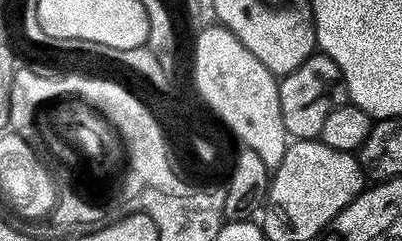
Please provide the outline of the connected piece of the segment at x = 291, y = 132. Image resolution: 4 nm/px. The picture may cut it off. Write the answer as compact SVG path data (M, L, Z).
M312 54L308 60L301 62L297 70L278 81L281 104L281 117L288 137L295 140L314 140L325 126L325 118L333 114L342 104L348 103L347 87L341 70L333 58L322 54Z

